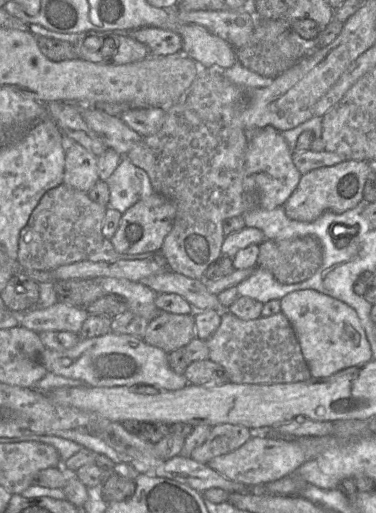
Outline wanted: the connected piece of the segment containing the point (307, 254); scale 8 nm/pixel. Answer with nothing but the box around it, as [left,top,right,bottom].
[257,236,323,284]

